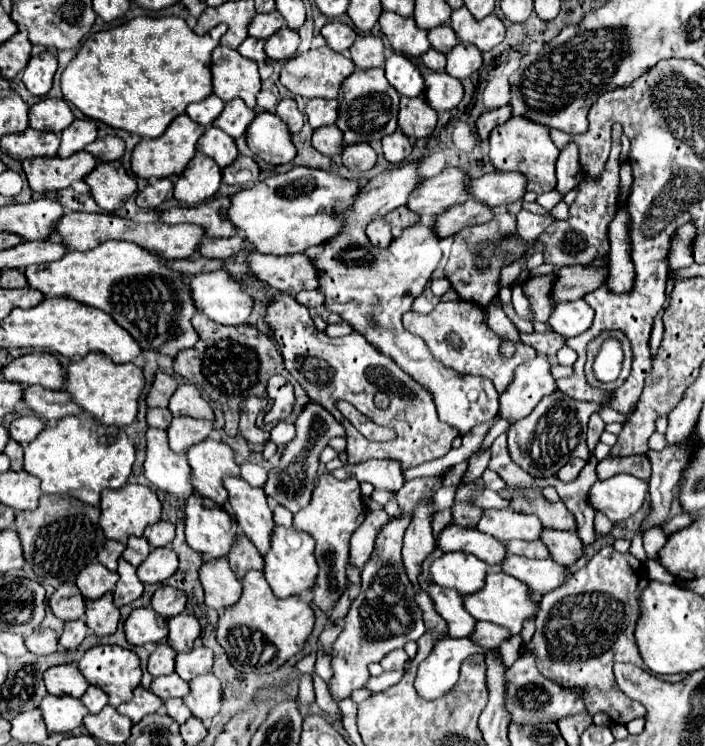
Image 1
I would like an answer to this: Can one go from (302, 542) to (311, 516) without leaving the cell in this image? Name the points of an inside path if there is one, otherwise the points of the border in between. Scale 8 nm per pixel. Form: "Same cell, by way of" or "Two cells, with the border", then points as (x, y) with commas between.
Two cells, with the border (293, 527), (307, 532), (314, 540), (314, 551), (317, 564), (319, 565), (319, 575), (312, 590)

